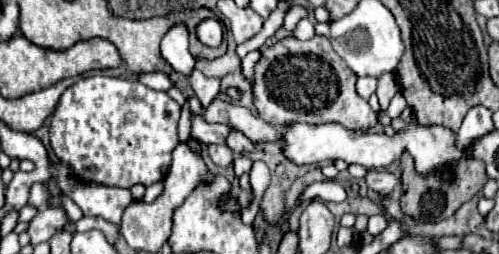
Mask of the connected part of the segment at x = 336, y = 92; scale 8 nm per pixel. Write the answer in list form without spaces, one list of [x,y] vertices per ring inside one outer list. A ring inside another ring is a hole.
[[[315,36],[307,42],[283,38],[267,48],[255,66],[253,104],[259,116],[273,126],[285,122],[339,122],[349,130],[367,130],[377,124],[377,114],[371,110],[369,102],[357,94],[355,84],[357,76],[341,62],[329,38]]]

